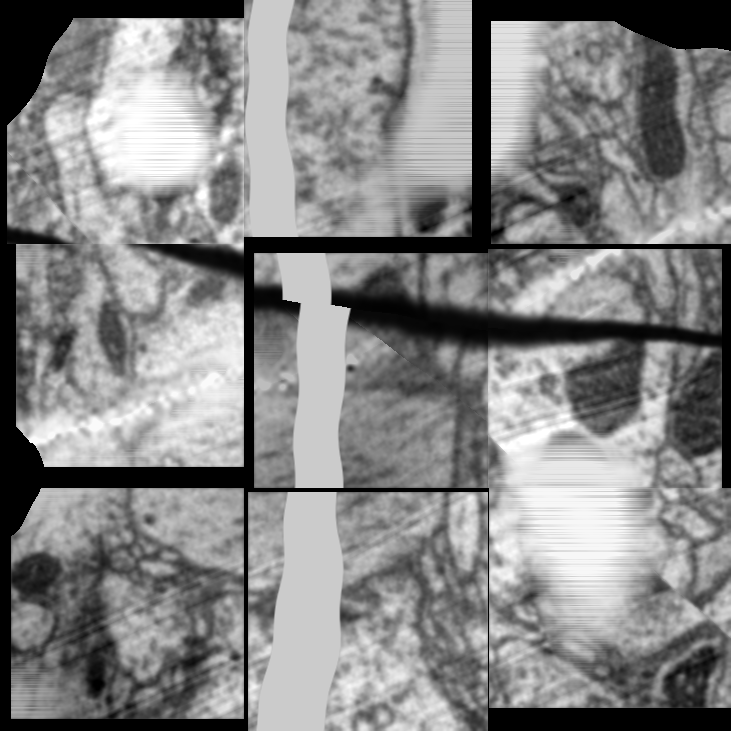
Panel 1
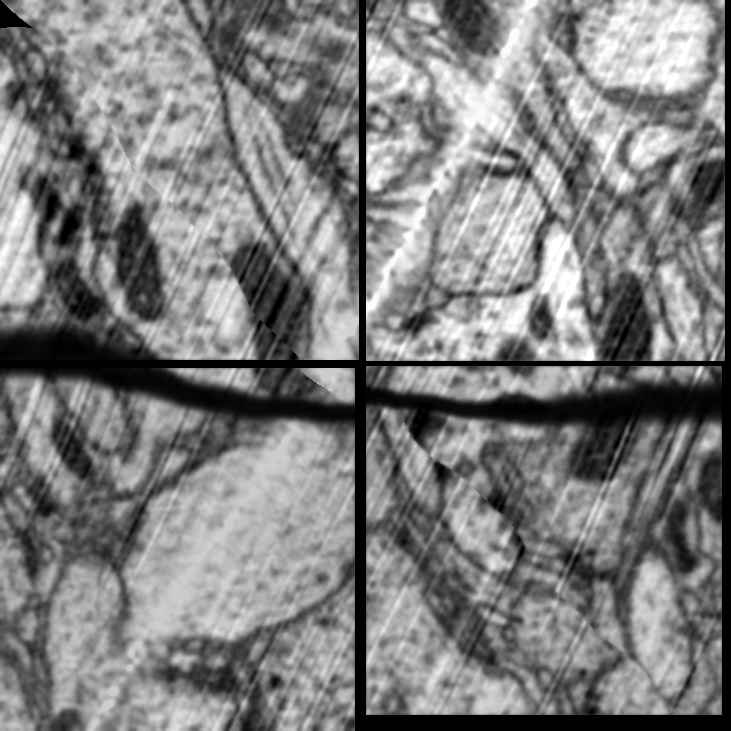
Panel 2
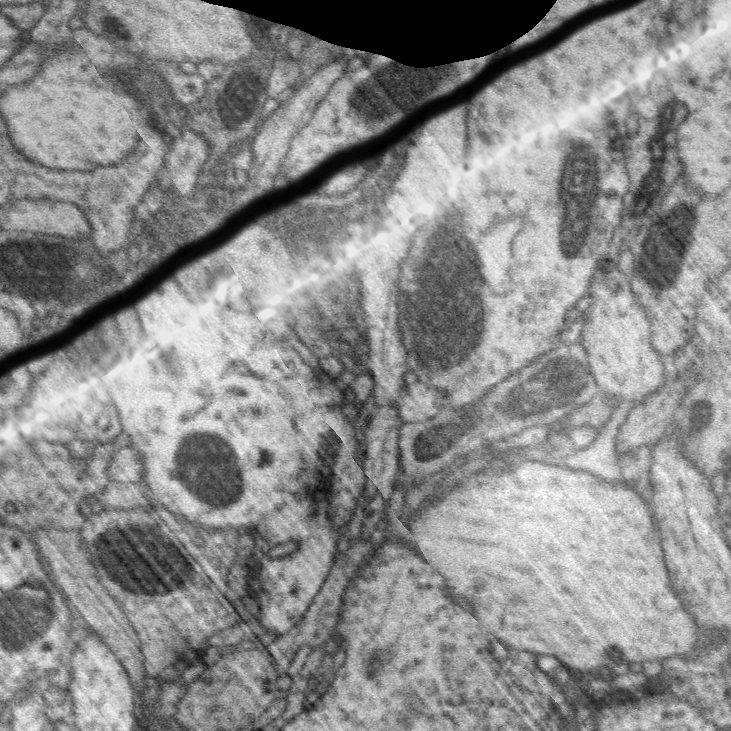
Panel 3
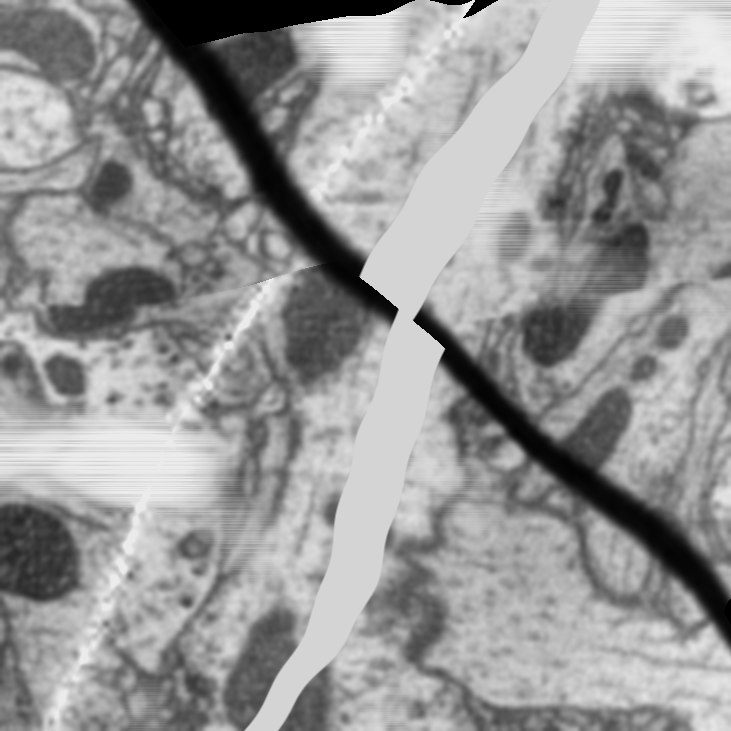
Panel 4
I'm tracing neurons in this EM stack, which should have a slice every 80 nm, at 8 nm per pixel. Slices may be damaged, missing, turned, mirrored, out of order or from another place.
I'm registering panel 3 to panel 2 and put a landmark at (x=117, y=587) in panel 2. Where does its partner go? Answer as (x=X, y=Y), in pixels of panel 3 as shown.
(x=669, y=576)

